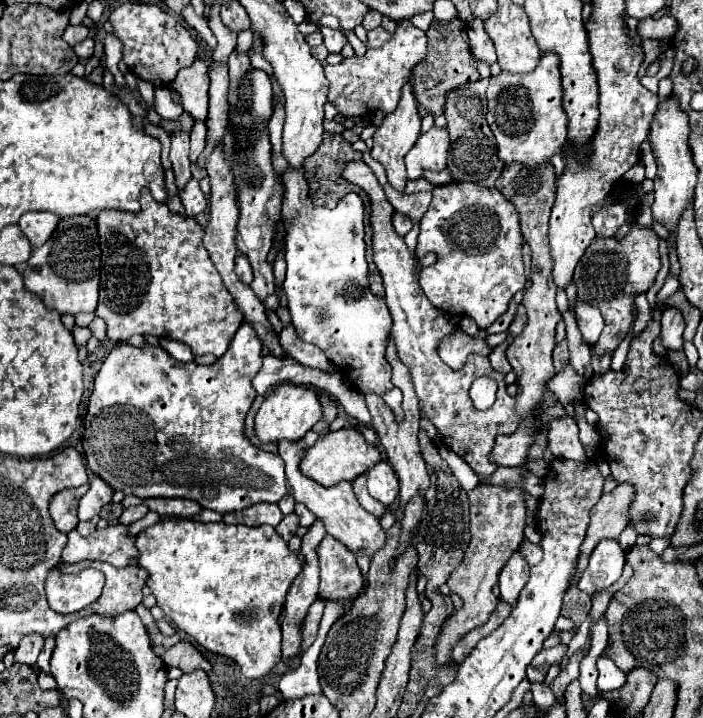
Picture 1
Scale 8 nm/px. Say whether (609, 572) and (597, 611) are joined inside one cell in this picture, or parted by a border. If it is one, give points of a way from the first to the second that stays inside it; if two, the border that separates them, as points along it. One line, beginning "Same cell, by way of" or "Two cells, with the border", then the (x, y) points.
Two cells, with the border (592, 597), (599, 592), (609, 589), (609, 586), (617, 582), (624, 572), (626, 563)

